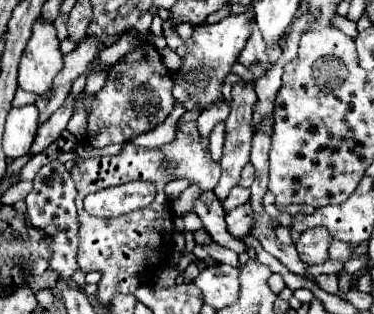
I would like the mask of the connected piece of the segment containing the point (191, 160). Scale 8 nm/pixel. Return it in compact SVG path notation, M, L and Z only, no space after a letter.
M196 122L178 124L178 136L174 142L160 148L168 160L168 170L174 178L186 178L190 184L198 184L202 192L214 190L220 178L220 164L204 152Z

